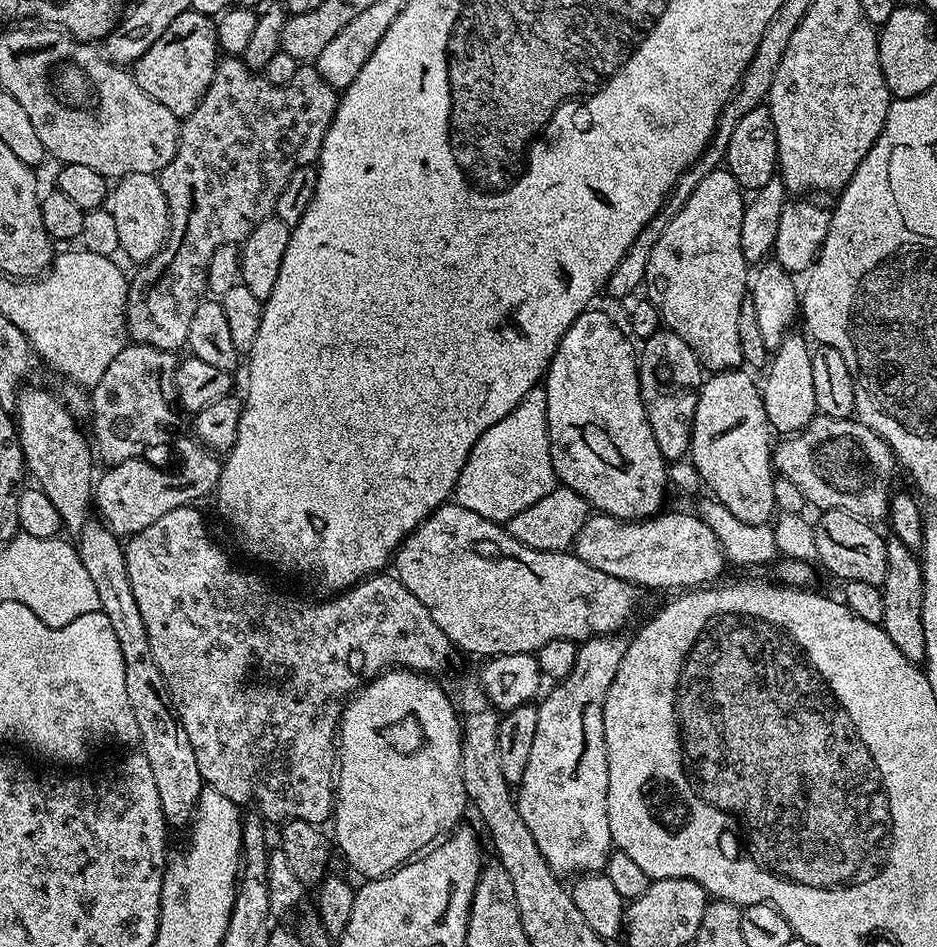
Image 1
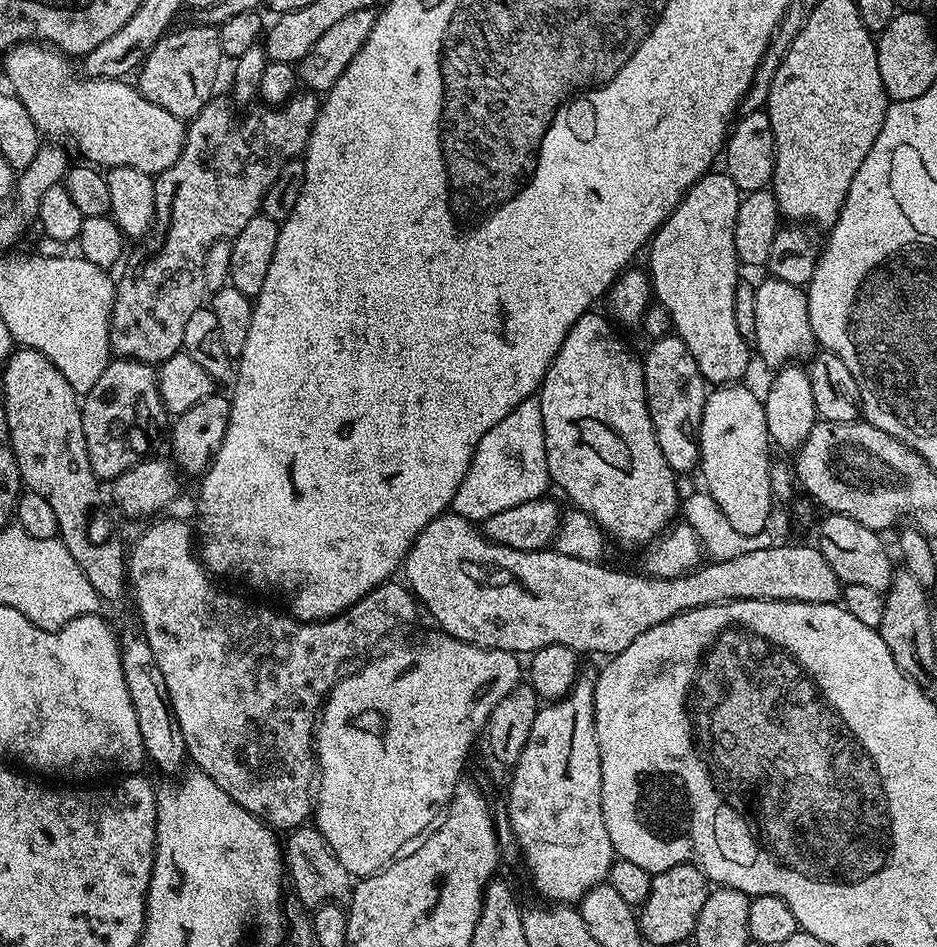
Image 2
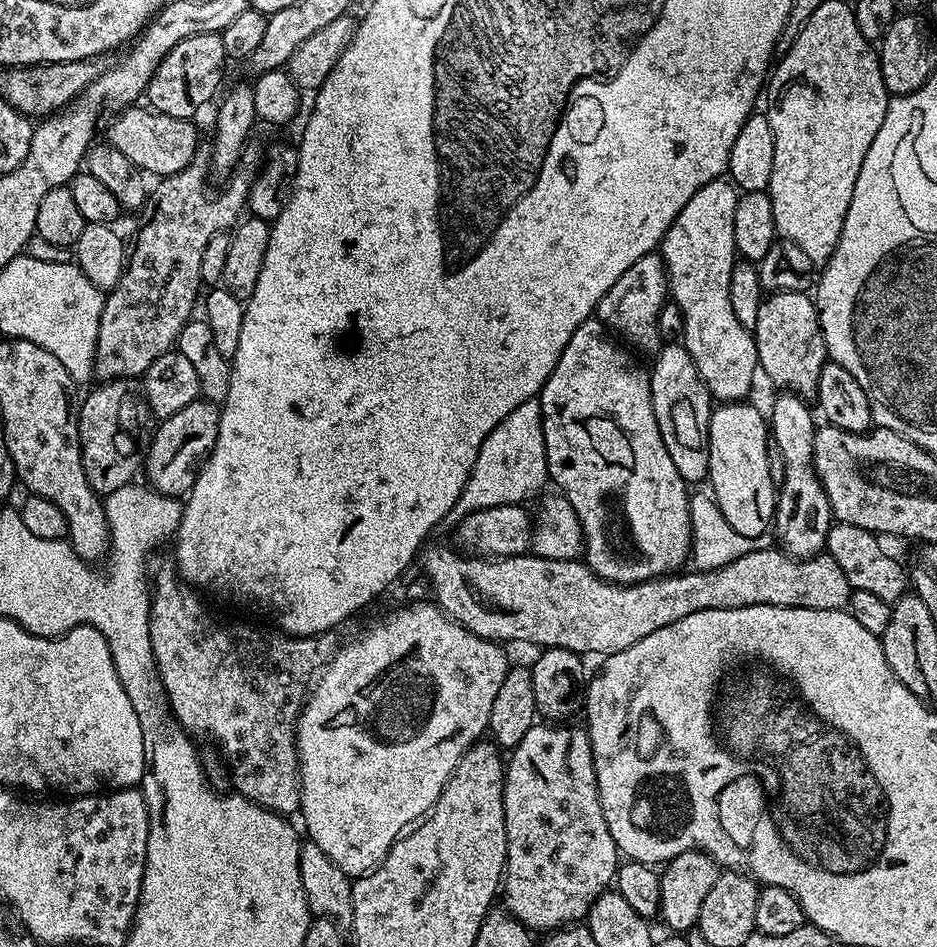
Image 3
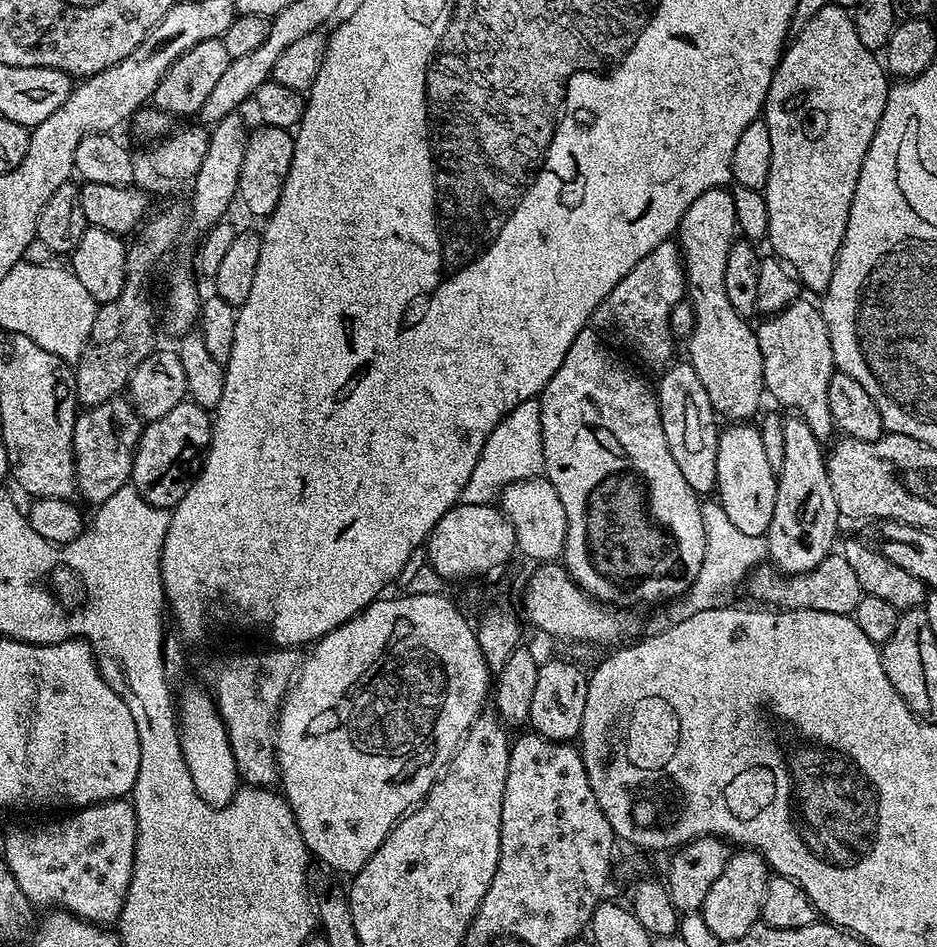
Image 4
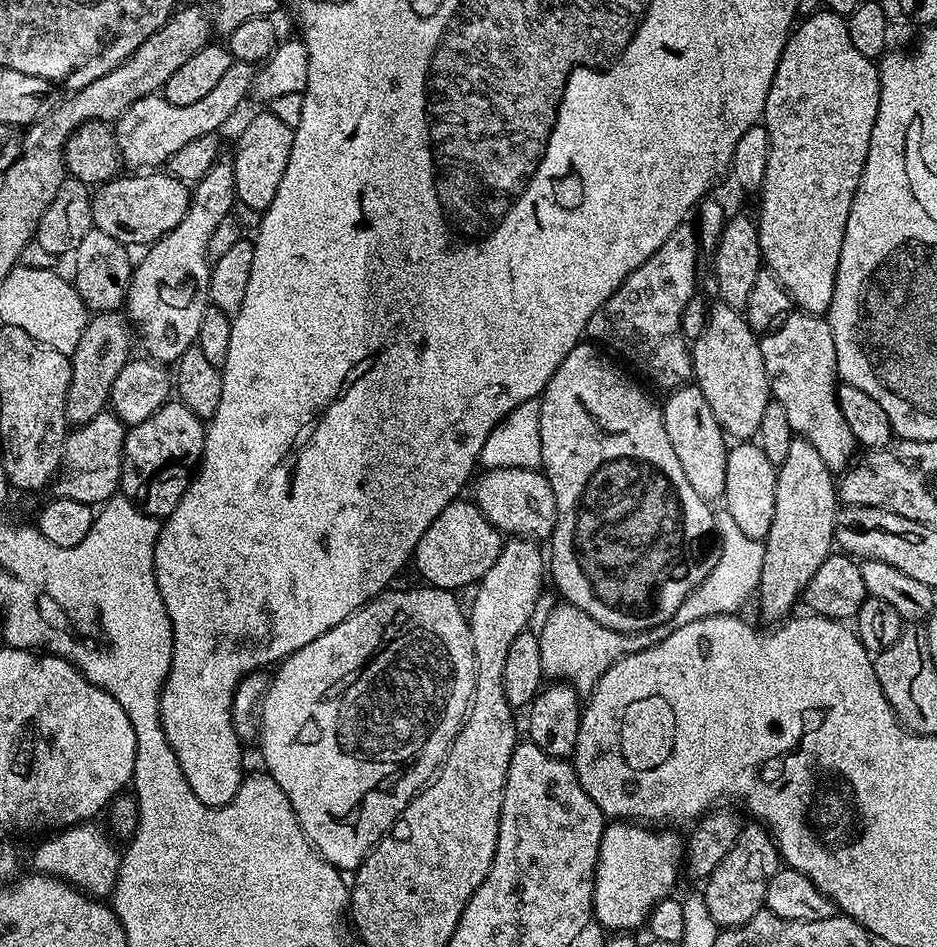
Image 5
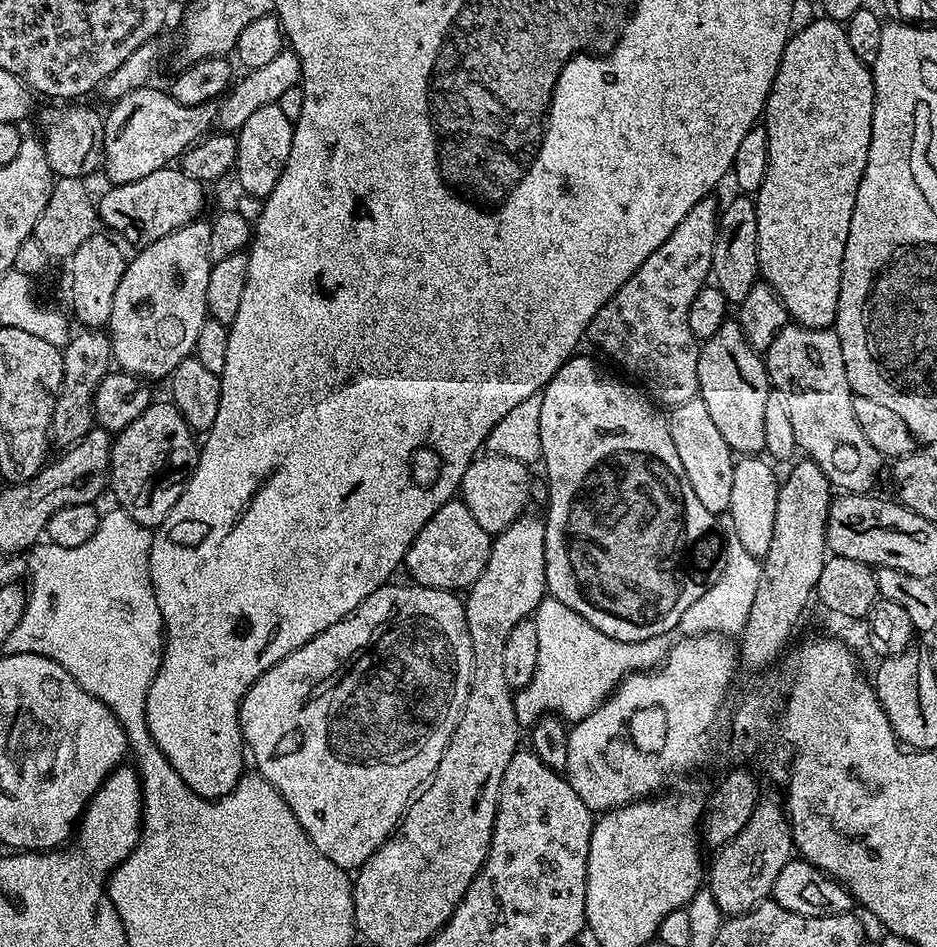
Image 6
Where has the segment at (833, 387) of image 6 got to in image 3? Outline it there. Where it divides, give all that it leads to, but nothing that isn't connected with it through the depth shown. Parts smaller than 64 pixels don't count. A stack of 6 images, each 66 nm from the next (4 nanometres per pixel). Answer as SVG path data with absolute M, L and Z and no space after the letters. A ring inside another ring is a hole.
M774 292L765 295L760 302L754 335L756 337L756 353L760 359L758 368L763 375L764 372L768 375L769 382L777 384L780 390L793 396L815 397L818 390L818 378L822 374L822 366L829 363L830 360L815 299L808 292Z

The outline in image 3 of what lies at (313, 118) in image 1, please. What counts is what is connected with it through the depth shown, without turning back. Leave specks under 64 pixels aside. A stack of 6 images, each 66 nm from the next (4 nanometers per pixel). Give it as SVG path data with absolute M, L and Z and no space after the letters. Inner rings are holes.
M198 154L190 163L188 163L182 170L178 170L178 174L170 174L163 177L159 181L157 188L153 187L150 192L150 208L152 204L152 213L148 216L148 221L141 226L136 232L136 249L131 249L130 255L127 257L124 273L122 278L104 297L104 305L102 306L102 318L98 322L98 342L96 343L96 366L94 369L94 376L97 381L107 382L109 380L119 380L121 378L140 378L148 367L154 363L162 354L173 351L174 345L180 332L187 326L188 321L193 319L194 312L192 312L192 303L197 300L202 292L202 281L200 278L200 271L202 270L202 250L206 250L206 242L210 242L210 238L214 238L219 232L228 232L236 227L238 221L245 215L248 207L248 195L252 189L252 182L254 179L253 173L243 172L237 170L227 177L225 188L212 188L212 184L208 181L210 177L210 160L207 155Z

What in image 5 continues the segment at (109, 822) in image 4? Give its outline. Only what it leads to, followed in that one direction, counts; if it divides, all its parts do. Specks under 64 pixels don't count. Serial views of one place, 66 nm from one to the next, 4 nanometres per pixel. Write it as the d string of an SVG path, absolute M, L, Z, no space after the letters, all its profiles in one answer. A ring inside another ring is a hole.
M96 822L73 824L70 828L44 838L49 840L44 840L37 846L36 853L32 856L32 864L36 867L33 869L45 876L58 876L67 880L73 888L79 888L93 898L111 897L122 852L119 847L116 849L117 841L107 831L104 833L98 825Z

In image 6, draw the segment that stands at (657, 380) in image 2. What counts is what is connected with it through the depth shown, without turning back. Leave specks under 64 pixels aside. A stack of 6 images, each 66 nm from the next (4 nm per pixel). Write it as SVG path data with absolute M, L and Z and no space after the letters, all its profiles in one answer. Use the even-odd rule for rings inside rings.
M697 398L677 404L667 413L667 418L670 438L674 438L674 450L678 450L682 470L686 470L690 490L694 490L698 502L702 502L706 510L713 514L727 513L730 489L734 487L736 460L732 447L726 442L726 438L722 438L718 426L714 426L710 410L706 410L706 402Z

